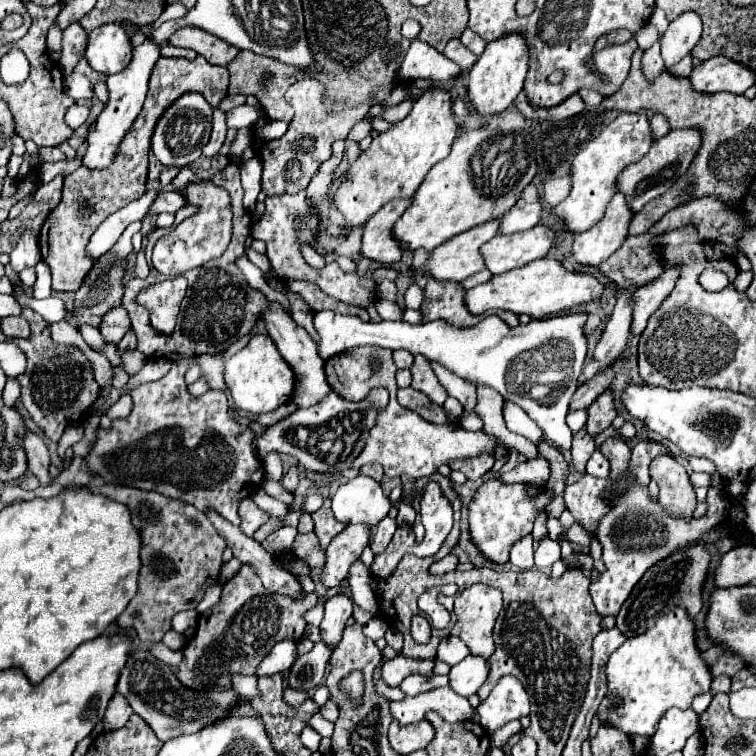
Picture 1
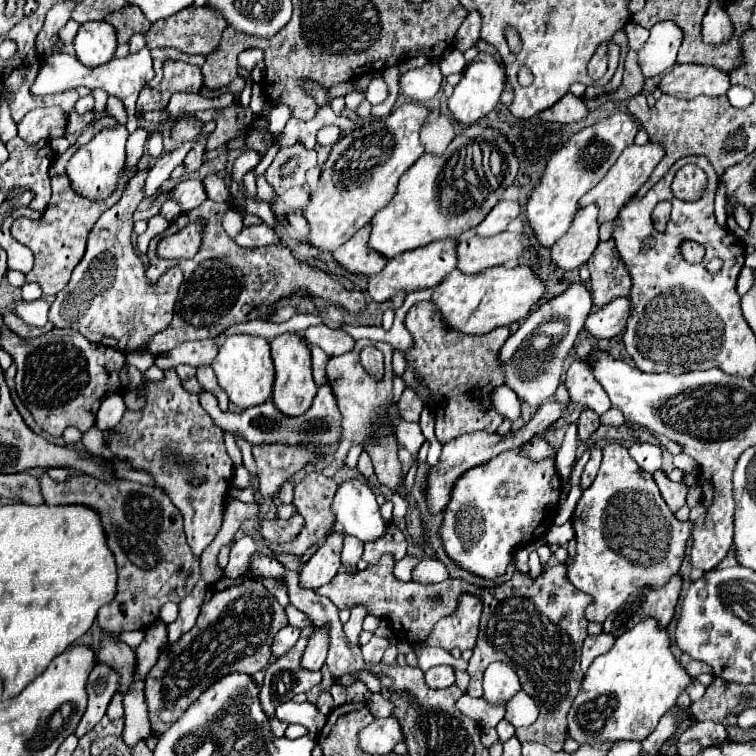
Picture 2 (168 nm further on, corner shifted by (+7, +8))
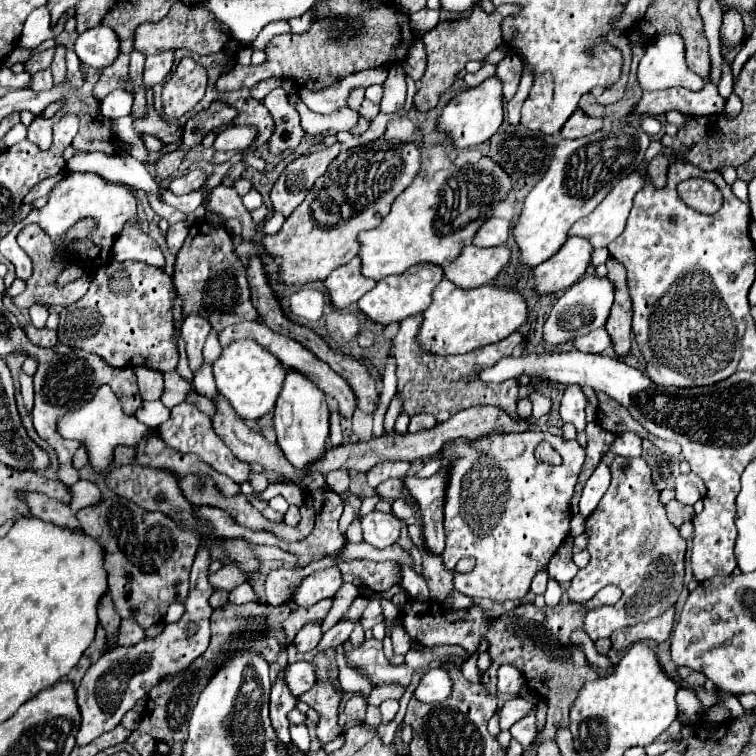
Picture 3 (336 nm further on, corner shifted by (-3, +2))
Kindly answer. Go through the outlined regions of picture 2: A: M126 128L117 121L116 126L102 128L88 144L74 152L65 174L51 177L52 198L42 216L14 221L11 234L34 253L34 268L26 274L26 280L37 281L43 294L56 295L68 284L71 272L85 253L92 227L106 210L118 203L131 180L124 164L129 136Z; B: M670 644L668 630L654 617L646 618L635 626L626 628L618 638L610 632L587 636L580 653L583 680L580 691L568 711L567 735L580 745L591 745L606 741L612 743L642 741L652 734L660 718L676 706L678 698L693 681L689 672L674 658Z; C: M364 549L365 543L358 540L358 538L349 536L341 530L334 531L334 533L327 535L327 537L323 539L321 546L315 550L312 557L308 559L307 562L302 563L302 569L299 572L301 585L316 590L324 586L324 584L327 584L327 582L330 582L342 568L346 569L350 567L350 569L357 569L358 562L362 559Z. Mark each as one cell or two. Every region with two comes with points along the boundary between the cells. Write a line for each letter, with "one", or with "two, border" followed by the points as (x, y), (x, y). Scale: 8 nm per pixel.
A: two, border (124, 166), (118, 173), (114, 189), (101, 199), (91, 199), (80, 194), (65, 173)
B: two, border (617, 638), (606, 651), (600, 653), (591, 662), (585, 673)
C: two, border (345, 534), (340, 553), (340, 564), (342, 567)

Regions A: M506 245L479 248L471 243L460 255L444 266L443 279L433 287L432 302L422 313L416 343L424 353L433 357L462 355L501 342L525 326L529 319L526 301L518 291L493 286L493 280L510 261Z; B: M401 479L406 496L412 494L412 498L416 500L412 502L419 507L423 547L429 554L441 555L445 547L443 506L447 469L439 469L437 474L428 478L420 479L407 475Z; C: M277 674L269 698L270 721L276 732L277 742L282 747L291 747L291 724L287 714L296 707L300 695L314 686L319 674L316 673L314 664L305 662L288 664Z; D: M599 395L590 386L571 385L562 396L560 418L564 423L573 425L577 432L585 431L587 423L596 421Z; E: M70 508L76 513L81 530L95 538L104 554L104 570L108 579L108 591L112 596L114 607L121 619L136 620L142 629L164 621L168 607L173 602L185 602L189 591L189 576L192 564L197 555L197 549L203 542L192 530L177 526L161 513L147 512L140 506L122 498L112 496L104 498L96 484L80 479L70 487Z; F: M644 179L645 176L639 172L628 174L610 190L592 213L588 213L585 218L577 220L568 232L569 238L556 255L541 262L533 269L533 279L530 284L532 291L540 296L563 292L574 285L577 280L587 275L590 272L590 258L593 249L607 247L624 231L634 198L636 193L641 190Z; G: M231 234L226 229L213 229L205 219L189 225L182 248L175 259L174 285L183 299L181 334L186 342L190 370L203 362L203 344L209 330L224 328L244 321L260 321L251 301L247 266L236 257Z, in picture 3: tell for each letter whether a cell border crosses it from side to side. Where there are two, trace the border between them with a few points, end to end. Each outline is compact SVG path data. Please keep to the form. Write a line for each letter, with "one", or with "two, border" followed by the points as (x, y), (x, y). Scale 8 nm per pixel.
A: two, border (443, 279), (445, 278), (463, 288), (492, 283)
B: one
C: two, border (283, 669), (281, 679), (288, 691), (298, 698)
D: two, border (581, 387), (581, 392), (586, 401), (584, 413), (587, 422)
E: two, border (103, 499), (94, 505), (80, 509), (76, 513)
F: two, border (569, 237), (582, 237), (592, 249)
G: two, border (184, 318), (192, 311), (197, 311), (205, 317), (211, 328)

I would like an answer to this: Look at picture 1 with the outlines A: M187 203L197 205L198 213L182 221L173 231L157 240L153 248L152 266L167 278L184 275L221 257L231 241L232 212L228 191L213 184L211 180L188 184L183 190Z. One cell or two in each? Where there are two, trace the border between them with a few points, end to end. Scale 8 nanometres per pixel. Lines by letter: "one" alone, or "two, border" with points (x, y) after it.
A: one

